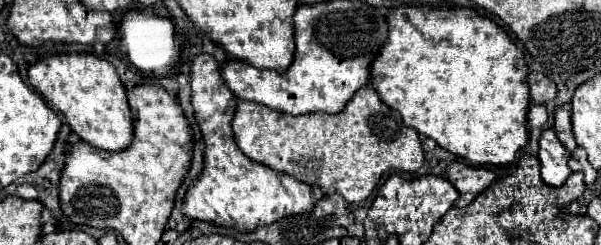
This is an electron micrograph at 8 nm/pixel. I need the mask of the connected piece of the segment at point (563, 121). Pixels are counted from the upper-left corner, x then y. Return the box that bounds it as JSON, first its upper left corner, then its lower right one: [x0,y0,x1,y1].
[554,107,576,151]

